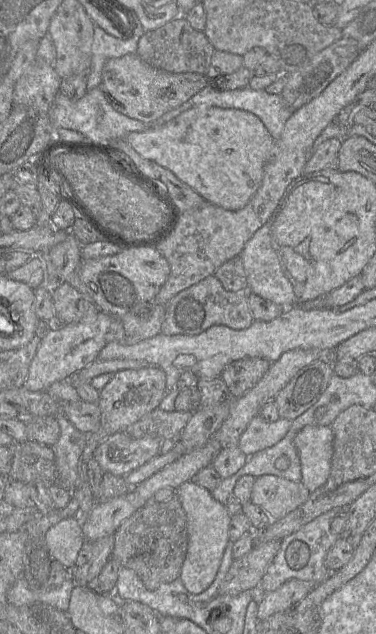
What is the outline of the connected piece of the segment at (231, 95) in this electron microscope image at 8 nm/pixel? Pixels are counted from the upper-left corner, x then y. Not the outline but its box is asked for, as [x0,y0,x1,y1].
[190,85,293,141]

